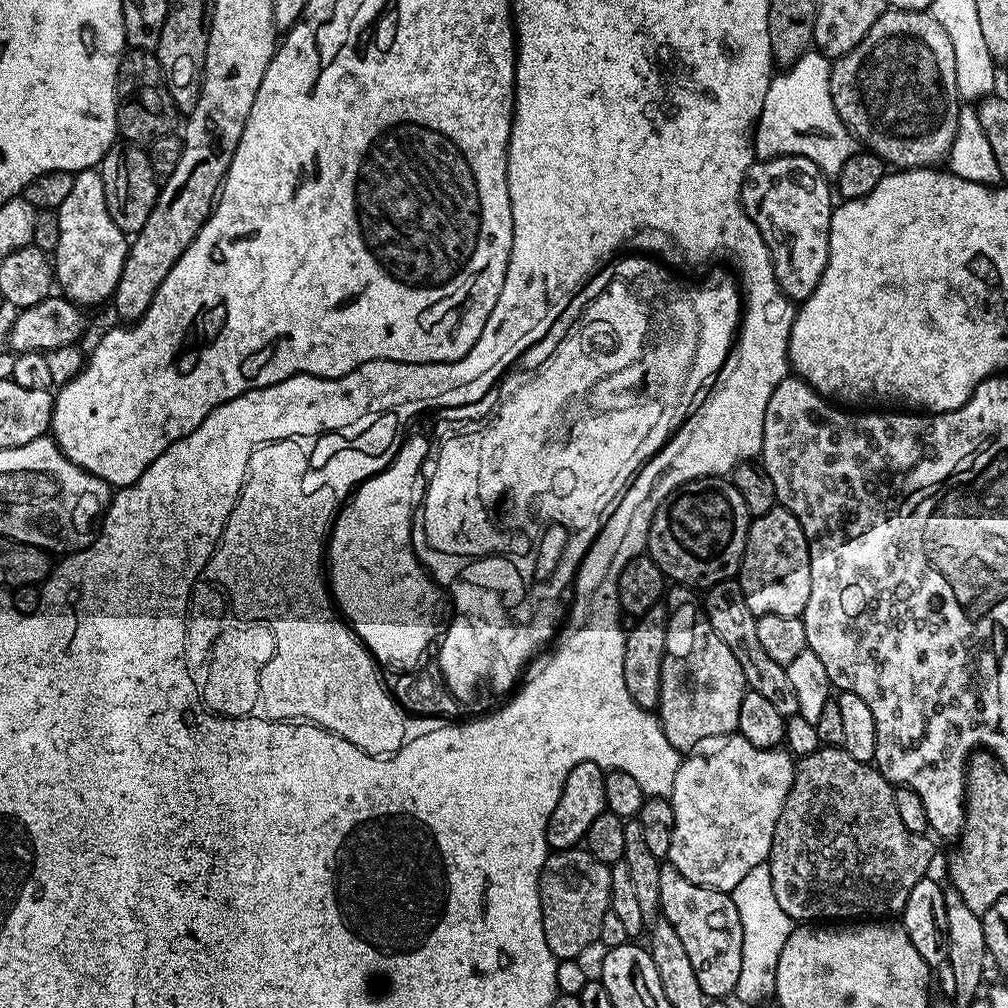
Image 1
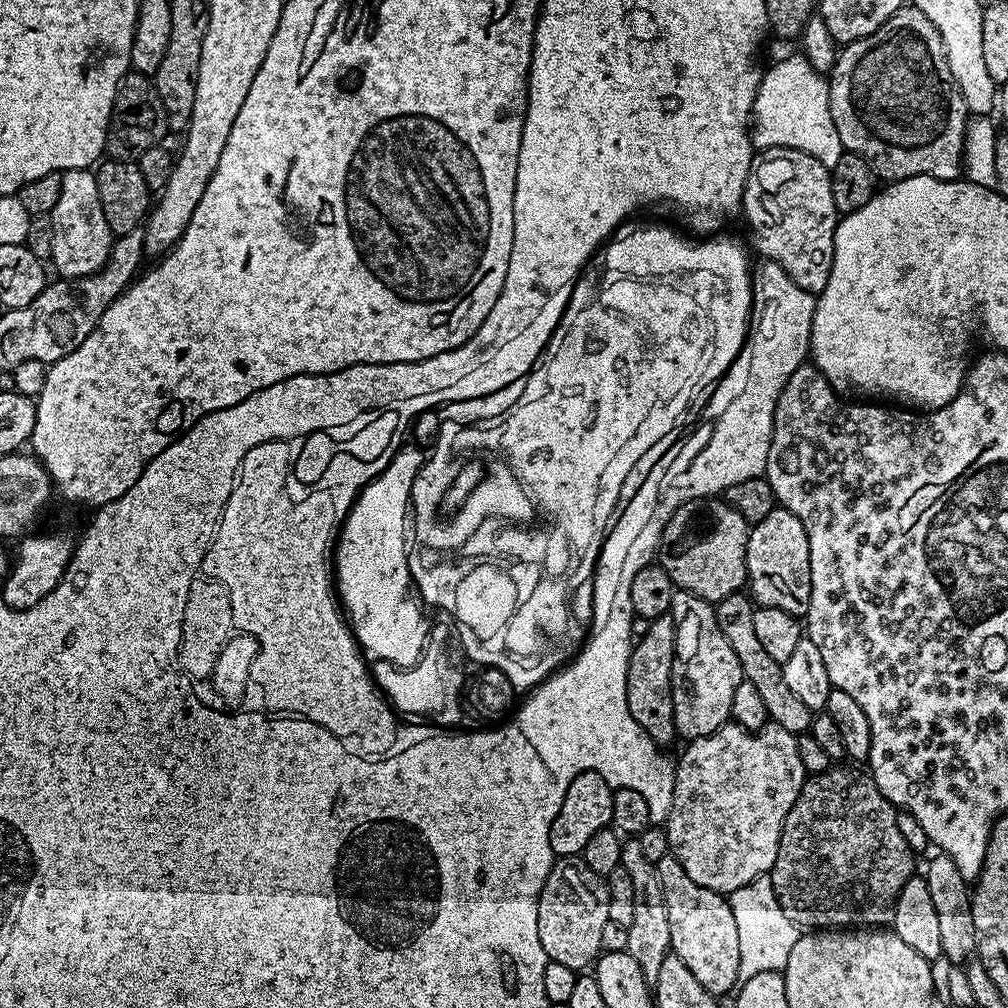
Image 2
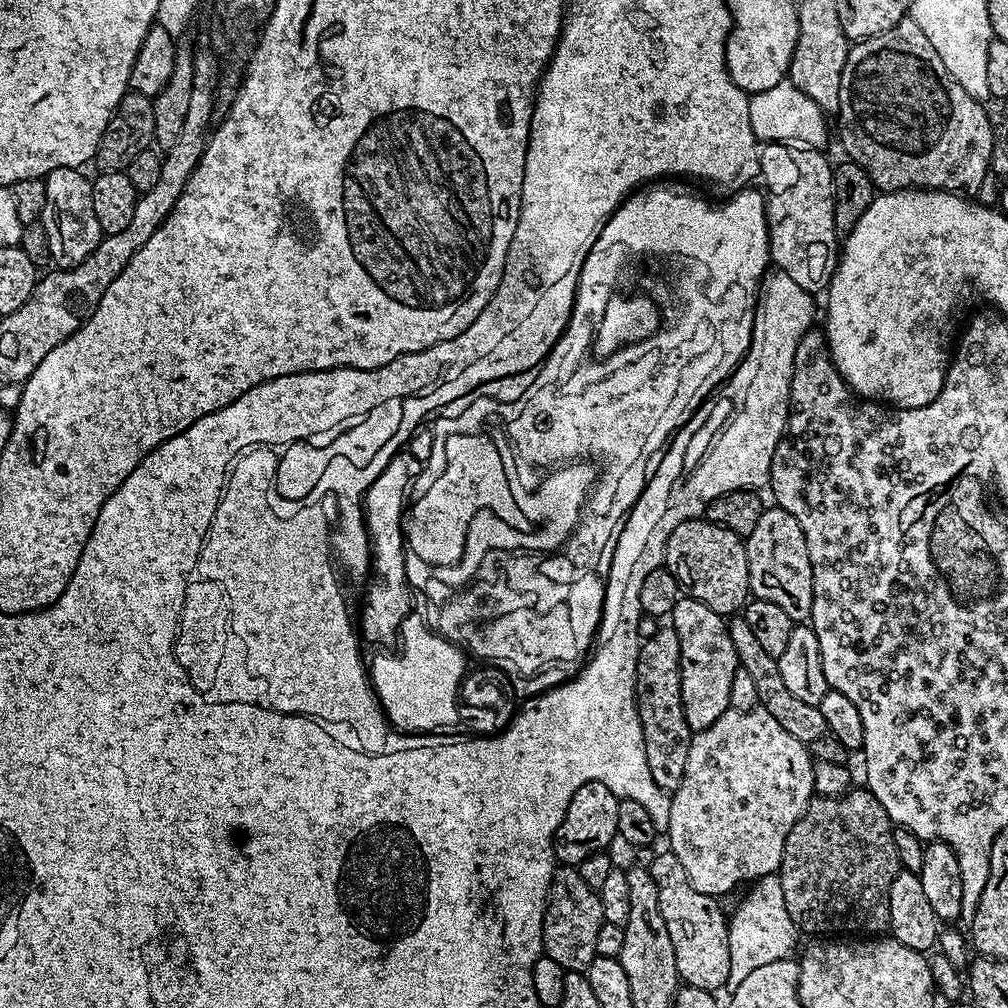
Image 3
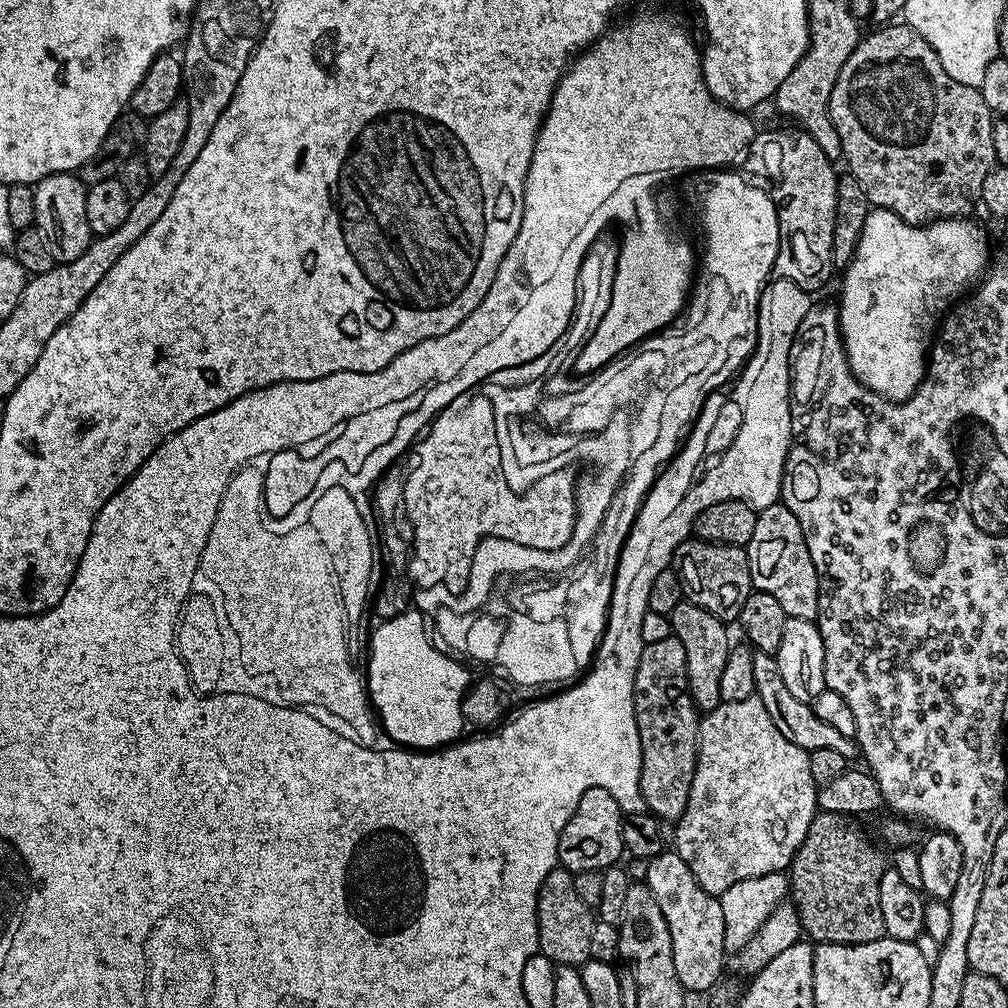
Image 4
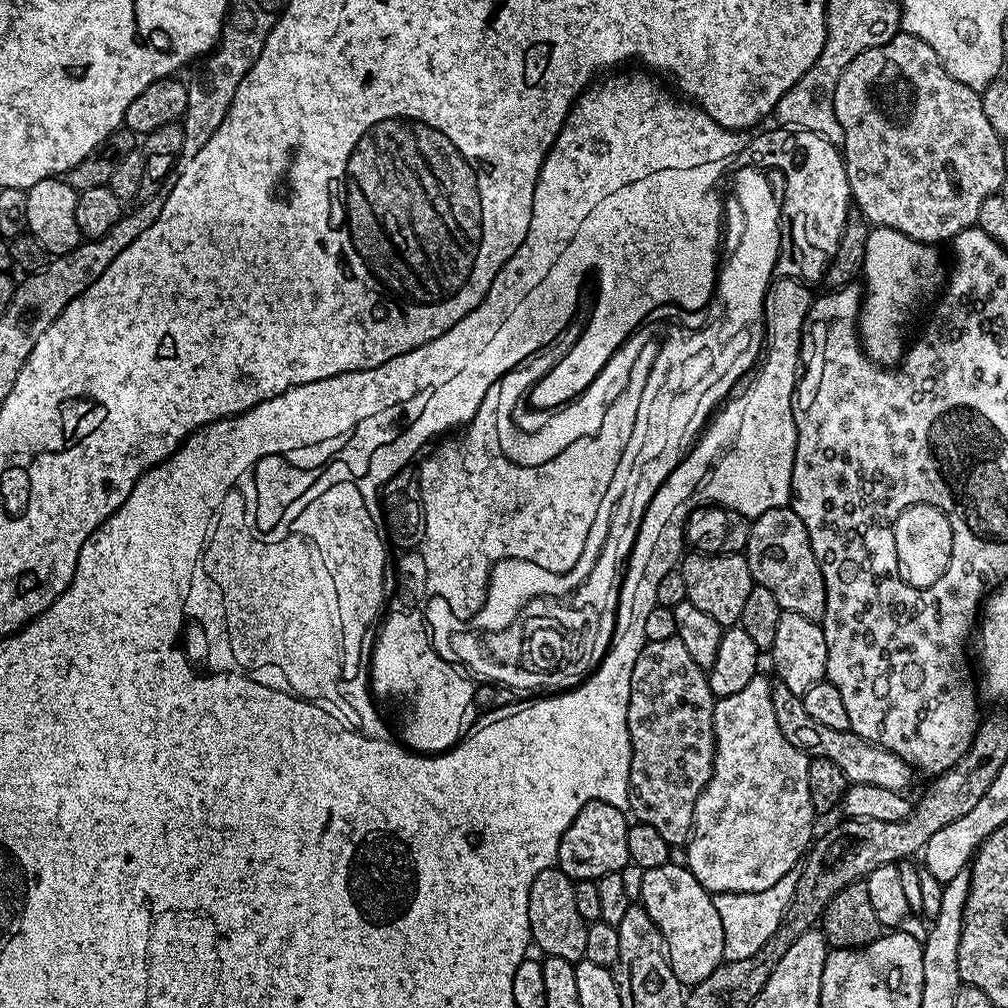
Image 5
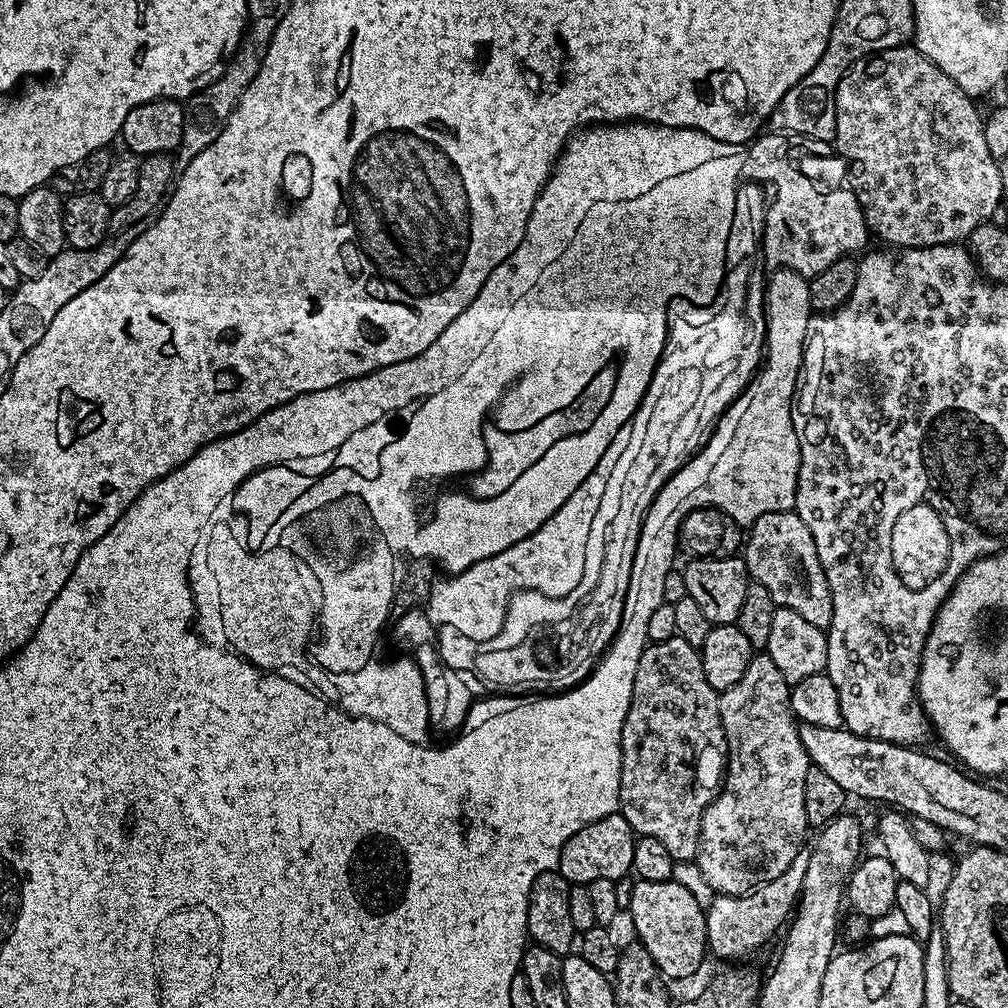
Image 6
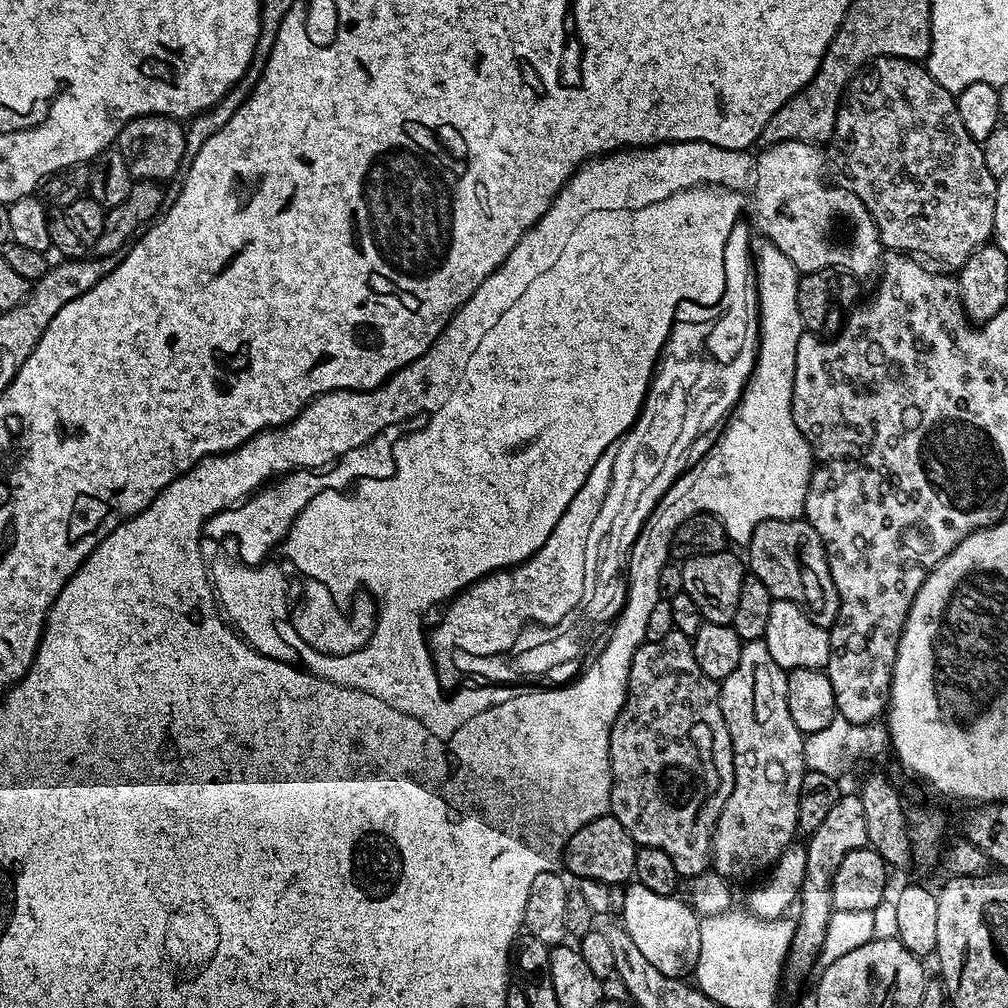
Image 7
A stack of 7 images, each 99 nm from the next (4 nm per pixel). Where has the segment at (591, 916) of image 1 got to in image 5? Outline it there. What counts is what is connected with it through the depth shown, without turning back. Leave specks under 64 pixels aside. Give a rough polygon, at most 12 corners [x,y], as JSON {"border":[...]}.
{"border":[[553,866],[530,886],[531,943],[584,959],[574,881]]}

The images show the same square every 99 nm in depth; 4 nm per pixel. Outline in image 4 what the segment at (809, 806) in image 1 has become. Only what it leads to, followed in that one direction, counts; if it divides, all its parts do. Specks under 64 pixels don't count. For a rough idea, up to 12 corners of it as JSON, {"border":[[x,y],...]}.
{"border":[[817,811],[790,865],[809,941],[885,939],[886,856]]}

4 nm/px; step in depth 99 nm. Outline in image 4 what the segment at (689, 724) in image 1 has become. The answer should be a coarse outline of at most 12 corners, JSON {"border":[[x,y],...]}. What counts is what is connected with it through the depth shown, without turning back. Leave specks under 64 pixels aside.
{"border":[[691,602],[674,606],[692,700],[720,699],[730,647],[725,621]]}

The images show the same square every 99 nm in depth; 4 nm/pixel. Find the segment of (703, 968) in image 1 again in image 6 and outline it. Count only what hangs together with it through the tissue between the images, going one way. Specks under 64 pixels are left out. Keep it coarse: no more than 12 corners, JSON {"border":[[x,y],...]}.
{"border":[[679,879],[636,880],[626,908],[661,977],[709,951],[706,908]]}

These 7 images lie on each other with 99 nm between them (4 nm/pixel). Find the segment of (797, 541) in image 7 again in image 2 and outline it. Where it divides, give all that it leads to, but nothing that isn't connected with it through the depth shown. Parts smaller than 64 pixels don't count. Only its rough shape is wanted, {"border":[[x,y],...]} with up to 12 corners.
{"border":[[783,506],[751,525],[747,587],[759,607],[808,615],[810,546]]}

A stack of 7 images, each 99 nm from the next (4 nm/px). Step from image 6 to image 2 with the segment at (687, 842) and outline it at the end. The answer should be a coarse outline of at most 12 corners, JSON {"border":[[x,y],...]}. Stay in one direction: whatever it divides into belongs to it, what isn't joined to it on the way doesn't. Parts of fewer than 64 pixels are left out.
{"border":[[650,620],[632,646],[626,706],[658,746],[677,743],[676,625]]}

